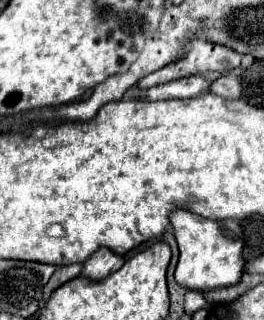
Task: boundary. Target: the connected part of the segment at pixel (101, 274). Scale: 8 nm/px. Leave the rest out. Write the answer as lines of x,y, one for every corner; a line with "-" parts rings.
98,248
86,262
84,262
84,270
82,276
88,276
92,280
102,280
106,276
110,276
112,272
116,272
122,264
124,264
124,256
114,254
108,248

